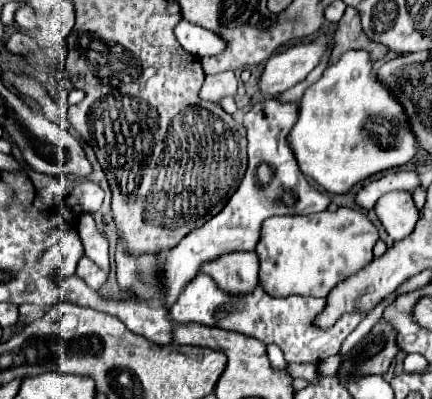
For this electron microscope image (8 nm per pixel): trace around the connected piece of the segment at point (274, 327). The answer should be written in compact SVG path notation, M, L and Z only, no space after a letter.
M199 273L183 291L181 297L175 301L173 309L169 309L169 315L173 323L177 325L187 325L187 323L199 323L207 327L219 327L219 329L229 329L237 333L251 335L263 343L275 343L287 363L319 363L327 359L329 355L335 355L345 341L345 337L359 325L361 315L351 313L343 315L331 329L317 329L313 325L313 319L319 311L323 311L325 299L315 299L315 297L271 297L267 295L259 285L251 295L227 295L219 291L219 287L213 283L211 277L205 273Z

